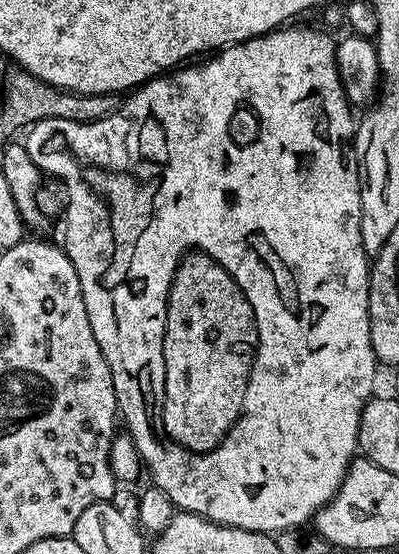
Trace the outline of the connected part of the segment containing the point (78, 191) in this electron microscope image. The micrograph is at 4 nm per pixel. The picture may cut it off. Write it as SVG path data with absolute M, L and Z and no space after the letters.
M288 24L278 30L272 30L257 38L245 42L233 42L219 52L213 53L209 62L201 66L185 65L176 68L167 76L157 76L137 86L127 95L128 98L117 105L113 114L102 120L93 122L75 122L74 120L42 120L36 122L27 131L28 138L23 139L26 152L30 152L30 160L45 175L53 174L64 181L64 190L68 193L68 207L64 210L64 251L74 264L74 272L78 272L78 280L82 284L82 296L86 304L86 312L90 316L90 328L94 328L94 340L98 340L98 348L102 348L102 356L110 368L110 376L114 380L116 408L122 419L123 429L134 440L134 448L138 448L140 460L146 474L149 474L151 485L158 487L166 496L170 496L173 507L186 514L197 514L209 518L220 526L233 526L243 530L253 530L259 534L277 535L282 530L295 526L304 528L315 519L317 512L328 505L338 492L342 480L348 471L348 465L358 454L358 428L360 417L366 404L374 397L372 390L376 386L376 366L378 359L370 340L370 316L368 315L368 275L370 273L370 255L362 248L362 204L360 203L361 171L354 161L354 135L358 125L352 119L353 107L344 95L344 86L340 83L340 70L336 67L337 43L323 29L315 30L312 26L296 26Z

